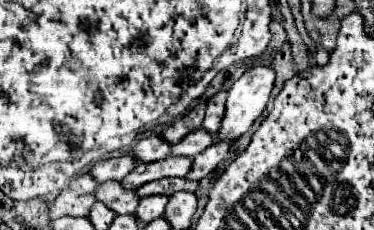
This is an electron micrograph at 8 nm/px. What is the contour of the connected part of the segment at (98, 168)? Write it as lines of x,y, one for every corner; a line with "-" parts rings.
120,155
120,157
112,157
112,159
106,159
106,161
100,161
100,163
92,165
92,167
88,169
88,175
90,175
96,183
120,181
120,179
124,179
134,167
136,167
134,157
130,157
130,155

